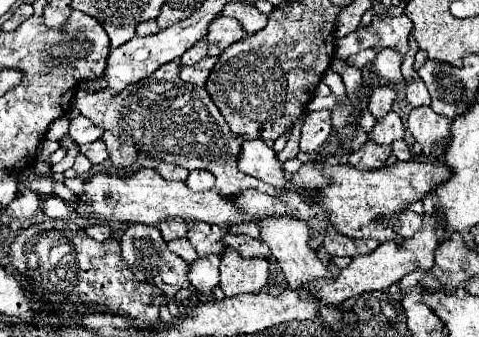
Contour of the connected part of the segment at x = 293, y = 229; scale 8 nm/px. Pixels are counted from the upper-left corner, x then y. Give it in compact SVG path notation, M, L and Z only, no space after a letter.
M269 217L265 221L259 221L259 225L261 225L261 239L271 247L271 255L283 269L291 289L297 289L297 285L309 283L311 277L329 277L329 271L323 267L319 257L307 245L309 231L305 221L297 221L289 217Z

